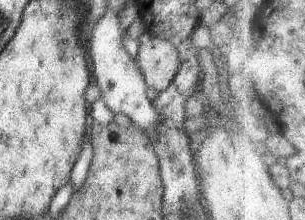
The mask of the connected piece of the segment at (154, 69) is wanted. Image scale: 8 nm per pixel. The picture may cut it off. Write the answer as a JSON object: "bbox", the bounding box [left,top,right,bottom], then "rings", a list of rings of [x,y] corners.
{"bbox":[136,31,179,93],"rings":[[[149,31],[143,33],[139,40],[136,65],[142,72],[148,88],[160,93],[171,84],[179,70],[179,53],[171,42],[152,35]]]}

